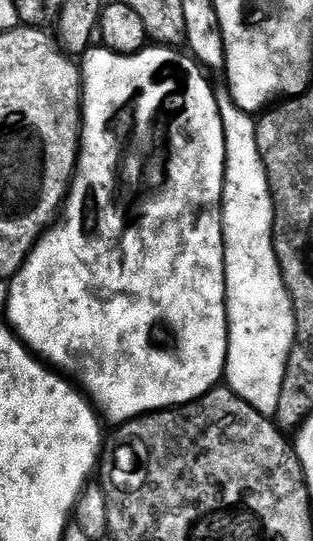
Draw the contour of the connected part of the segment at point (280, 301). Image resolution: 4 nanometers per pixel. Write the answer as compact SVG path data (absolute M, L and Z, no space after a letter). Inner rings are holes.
M240 108L222 109L223 129L227 135L227 169L223 179L223 261L227 283L227 371L226 387L230 388L253 410L274 417L279 395L287 377L287 363L295 345L295 307L275 253L275 203L259 147L255 141L256 121Z

